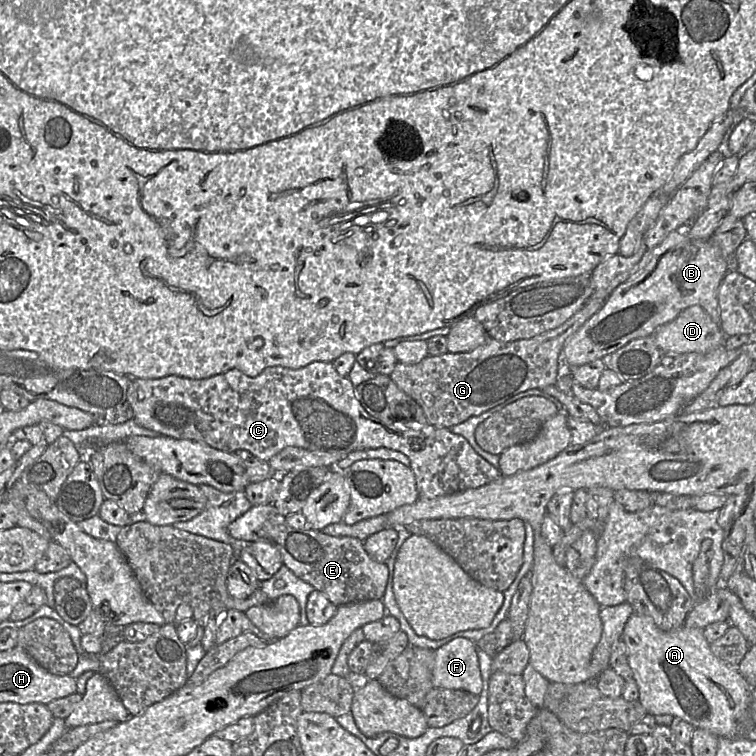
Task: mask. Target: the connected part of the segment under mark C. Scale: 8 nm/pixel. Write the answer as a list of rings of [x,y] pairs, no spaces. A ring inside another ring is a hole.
[[[315,361],[298,369],[291,369],[281,366],[274,366],[265,369],[258,376],[250,377],[237,369],[232,369],[227,372],[205,378],[205,379],[190,379],[177,375],[169,375],[157,379],[132,378],[128,391],[127,400],[133,411],[133,420],[140,426],[156,432],[158,435],[171,437],[175,439],[187,439],[193,441],[204,442],[209,446],[229,453],[236,451],[248,451],[253,457],[268,462],[273,456],[279,453],[282,449],[294,446],[303,448],[312,452],[323,452],[329,454],[348,454],[365,449],[388,448],[405,454],[410,460],[410,468],[414,472],[419,498],[432,499],[439,496],[451,495],[457,492],[462,492],[468,489],[474,489],[489,484],[502,475],[497,467],[490,464],[482,456],[480,456],[470,443],[461,435],[453,433],[450,428],[438,428],[430,424],[420,424],[414,421],[413,418],[393,417],[377,419],[365,411],[360,401],[355,395],[355,387],[349,378],[341,376],[335,370],[331,362]]]

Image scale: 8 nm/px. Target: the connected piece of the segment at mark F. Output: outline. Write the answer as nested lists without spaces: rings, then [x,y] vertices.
[[[463,637],[437,648],[432,671],[434,687],[465,690],[479,695],[483,680],[477,651],[475,642]]]

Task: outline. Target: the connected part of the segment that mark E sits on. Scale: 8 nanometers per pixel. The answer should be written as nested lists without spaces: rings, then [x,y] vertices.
[[[271,504],[252,506],[246,513],[234,520],[228,527],[231,537],[240,543],[262,541],[273,544],[280,552],[283,565],[289,568],[298,578],[311,584],[337,607],[354,602],[382,599],[387,586],[389,569],[386,563],[373,560],[364,549],[364,541],[353,537],[334,537],[322,530],[305,527],[297,529],[286,523],[286,516],[281,515]]]

